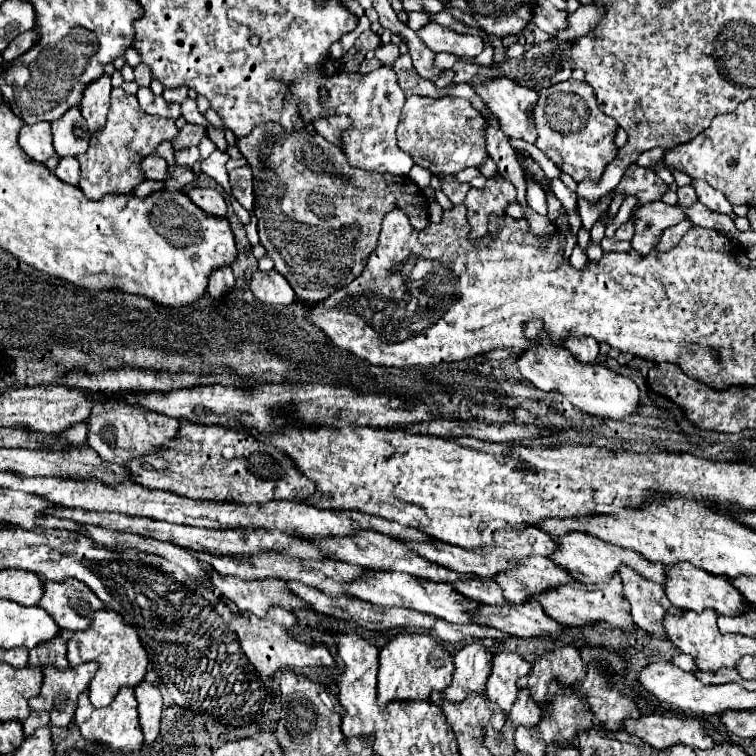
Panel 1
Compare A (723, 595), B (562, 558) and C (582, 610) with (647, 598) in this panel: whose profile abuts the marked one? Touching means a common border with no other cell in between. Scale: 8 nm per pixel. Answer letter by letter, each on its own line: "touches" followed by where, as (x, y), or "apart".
A: touches (669, 600)
B: touches (639, 574)
C: touches (626, 600)

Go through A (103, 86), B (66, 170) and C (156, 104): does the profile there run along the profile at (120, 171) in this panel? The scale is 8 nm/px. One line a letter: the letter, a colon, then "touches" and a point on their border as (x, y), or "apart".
A: touches (106, 113)
B: touches (79, 169)
C: touches (150, 113)

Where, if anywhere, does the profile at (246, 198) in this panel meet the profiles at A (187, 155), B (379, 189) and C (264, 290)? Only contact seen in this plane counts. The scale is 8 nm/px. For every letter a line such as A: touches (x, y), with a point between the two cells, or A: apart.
A: apart
B: touches (252, 185)
C: apart

